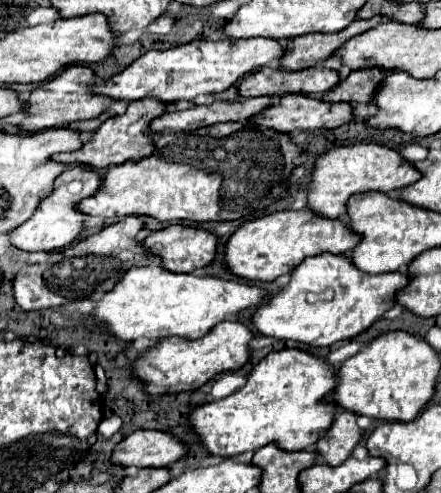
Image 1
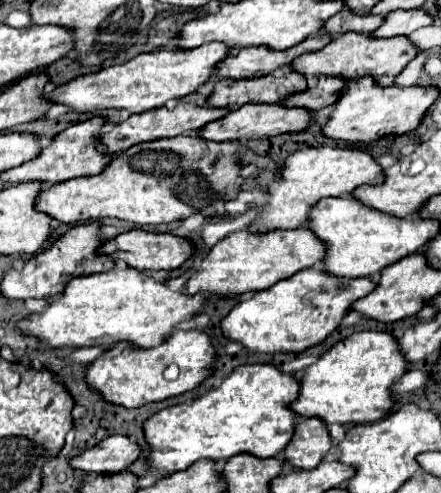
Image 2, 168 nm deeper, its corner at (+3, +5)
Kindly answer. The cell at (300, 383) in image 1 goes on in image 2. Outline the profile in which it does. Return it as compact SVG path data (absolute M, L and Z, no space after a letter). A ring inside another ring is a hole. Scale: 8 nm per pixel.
M270 364L238 366L220 386L212 388L192 404L178 404L164 408L144 422L142 426L144 438L152 450L150 456L146 458L148 466L160 472L160 476L168 476L172 472L186 470L190 464L202 458L218 462L218 460L228 460L236 454L252 454L256 458L278 456L284 450L284 446L290 442L294 424L298 420L298 416L288 408L288 402L296 400L298 390L300 390L298 378L294 374L280 372L276 366Z

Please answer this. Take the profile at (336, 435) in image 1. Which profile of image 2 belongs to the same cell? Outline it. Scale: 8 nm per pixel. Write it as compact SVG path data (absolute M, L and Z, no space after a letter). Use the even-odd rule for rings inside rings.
M300 418L292 440L282 452L284 462L298 470L312 470L322 462L322 456L332 448L328 426L318 418Z

